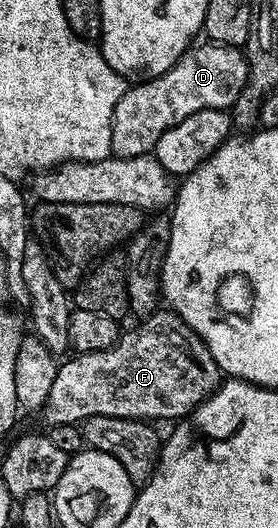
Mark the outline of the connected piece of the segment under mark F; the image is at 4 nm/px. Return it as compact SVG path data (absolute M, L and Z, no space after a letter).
M161 308L154 314L149 314L147 318L143 319L133 330L128 330L117 337L116 343L112 346L107 346L104 350L92 350L88 354L77 353L76 358L72 358L69 362L61 361L57 365L57 374L54 376L54 384L51 385L48 401L42 409L47 425L49 427L56 425L77 425L83 424L90 416L97 414L98 416L114 416L115 418L138 418L141 420L156 420L152 418L172 418L171 420L183 420L189 415L196 407L201 406L222 381L222 375L218 364L214 360L214 356L210 356L210 348L206 348L204 341L188 327L185 322L178 317L177 314L172 313L167 308Z

